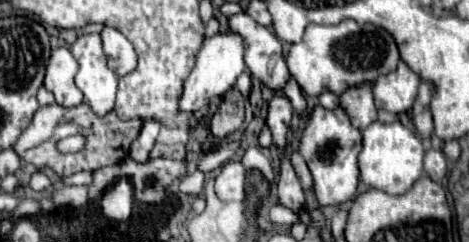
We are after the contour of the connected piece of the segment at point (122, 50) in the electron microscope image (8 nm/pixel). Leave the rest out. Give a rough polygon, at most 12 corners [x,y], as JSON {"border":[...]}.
{"border":[[104,27],[108,67],[124,77],[136,69],[132,43],[114,27]]}

